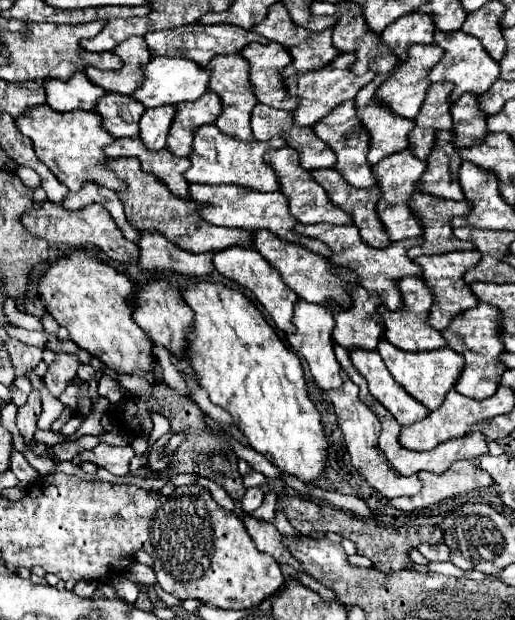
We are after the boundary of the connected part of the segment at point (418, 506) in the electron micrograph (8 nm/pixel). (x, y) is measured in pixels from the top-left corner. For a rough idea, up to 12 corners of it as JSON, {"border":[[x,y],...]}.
{"border":[[471,460],[443,474],[421,472],[423,490],[391,500],[403,512],[423,510],[493,484]]}

